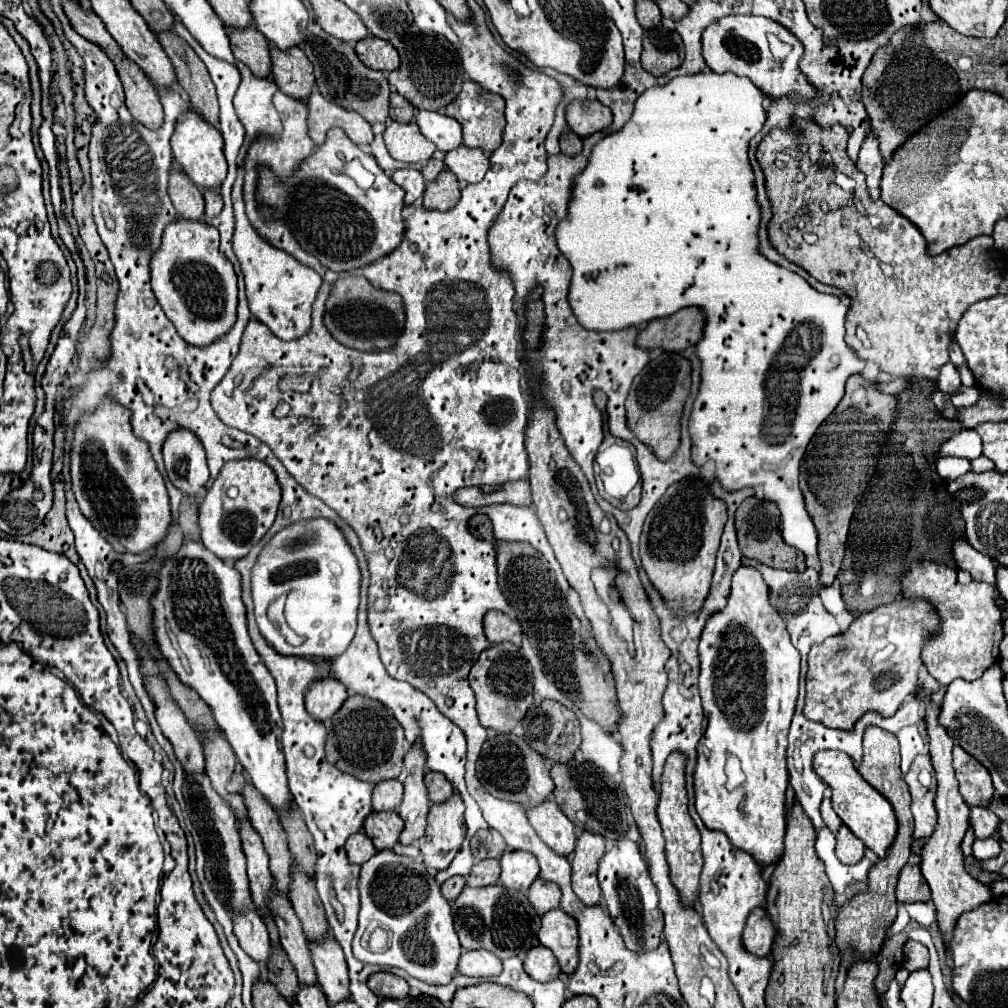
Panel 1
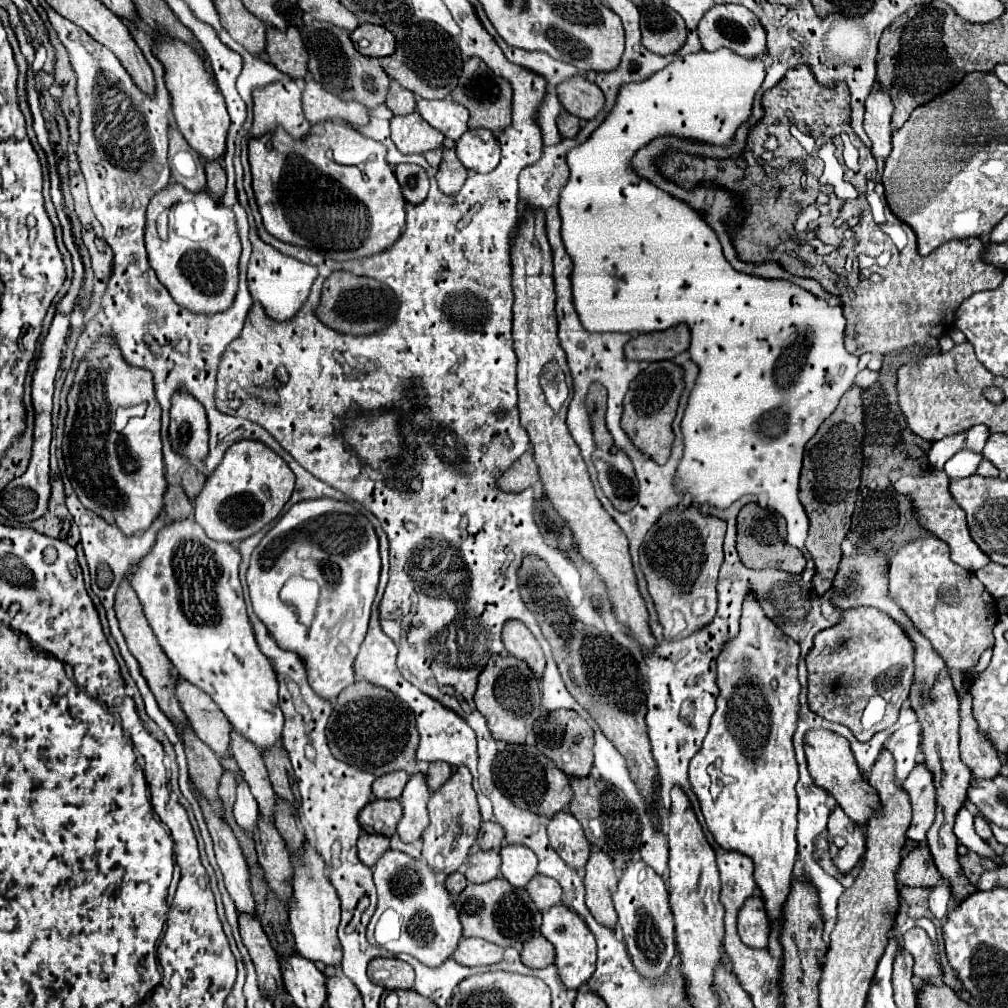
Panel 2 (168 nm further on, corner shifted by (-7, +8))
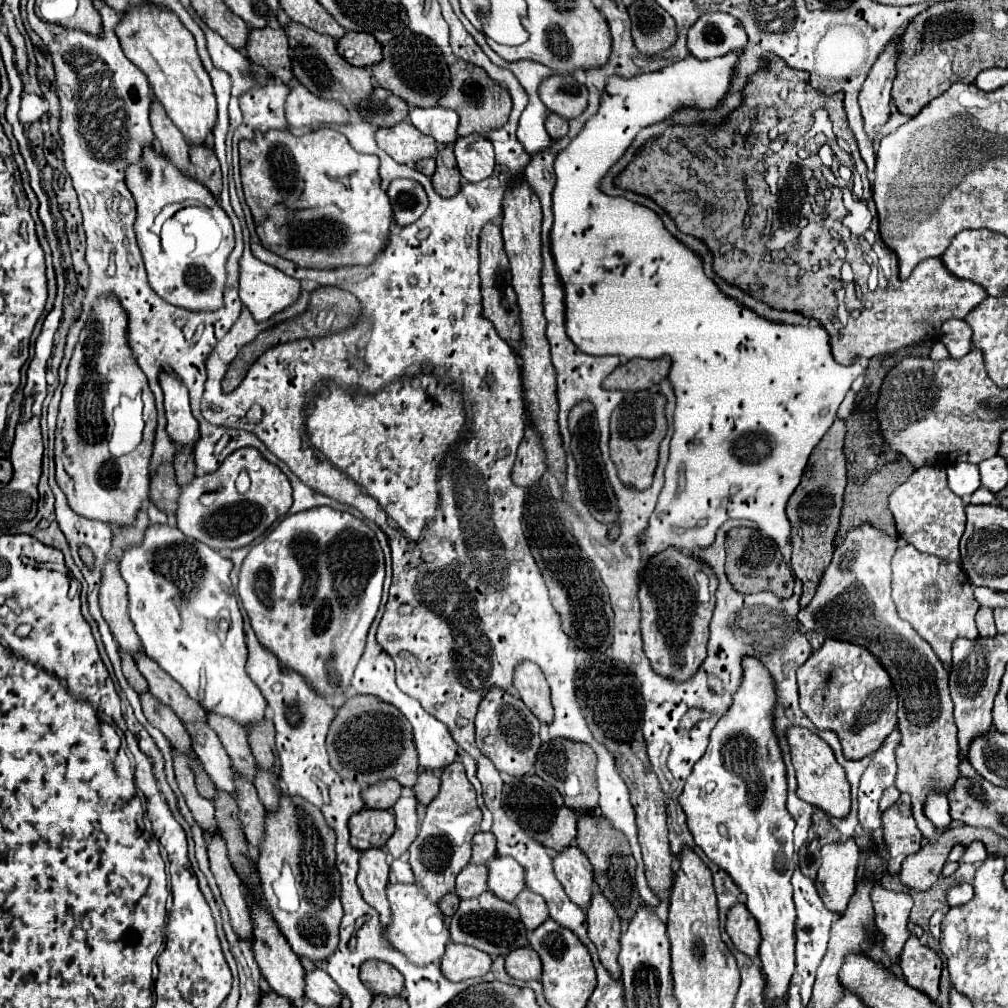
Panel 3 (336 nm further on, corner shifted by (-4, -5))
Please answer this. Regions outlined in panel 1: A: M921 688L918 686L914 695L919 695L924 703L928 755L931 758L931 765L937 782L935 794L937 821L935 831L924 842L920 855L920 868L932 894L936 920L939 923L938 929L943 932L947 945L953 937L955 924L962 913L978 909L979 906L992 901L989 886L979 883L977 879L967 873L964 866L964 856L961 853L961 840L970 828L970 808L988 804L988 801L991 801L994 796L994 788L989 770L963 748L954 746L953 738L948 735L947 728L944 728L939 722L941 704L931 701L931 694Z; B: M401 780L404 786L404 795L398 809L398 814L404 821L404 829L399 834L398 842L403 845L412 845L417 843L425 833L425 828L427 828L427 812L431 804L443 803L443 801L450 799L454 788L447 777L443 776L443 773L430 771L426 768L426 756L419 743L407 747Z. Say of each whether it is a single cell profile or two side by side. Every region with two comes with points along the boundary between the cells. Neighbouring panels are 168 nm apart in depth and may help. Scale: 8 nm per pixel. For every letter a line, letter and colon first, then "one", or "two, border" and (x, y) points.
A: two, border (953, 745), (951, 748), (951, 764), (954, 777), (957, 781), (958, 791), (969, 808)
B: two, border (427, 769), (424, 772), (423, 781), (428, 799), (432, 803)

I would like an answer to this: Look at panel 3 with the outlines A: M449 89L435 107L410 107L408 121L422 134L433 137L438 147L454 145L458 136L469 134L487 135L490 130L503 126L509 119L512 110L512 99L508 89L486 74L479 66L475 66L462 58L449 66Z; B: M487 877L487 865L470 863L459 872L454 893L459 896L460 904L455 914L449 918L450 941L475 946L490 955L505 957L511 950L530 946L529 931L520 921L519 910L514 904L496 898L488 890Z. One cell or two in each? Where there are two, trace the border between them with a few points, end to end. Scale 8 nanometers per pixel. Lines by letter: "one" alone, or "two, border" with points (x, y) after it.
A: two, border (437, 105), (452, 109), (458, 115), (456, 127), (458, 135)
B: two, border (487, 889), (474, 897), (460, 899)

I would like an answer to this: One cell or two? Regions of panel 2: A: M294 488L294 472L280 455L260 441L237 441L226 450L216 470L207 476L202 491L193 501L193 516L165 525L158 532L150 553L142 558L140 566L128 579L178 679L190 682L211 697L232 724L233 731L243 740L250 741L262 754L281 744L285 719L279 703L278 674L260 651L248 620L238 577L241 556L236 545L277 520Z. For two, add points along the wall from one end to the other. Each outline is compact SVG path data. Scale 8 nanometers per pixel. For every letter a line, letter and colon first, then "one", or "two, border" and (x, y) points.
A: two, border (193, 517), (210, 537), (235, 545)

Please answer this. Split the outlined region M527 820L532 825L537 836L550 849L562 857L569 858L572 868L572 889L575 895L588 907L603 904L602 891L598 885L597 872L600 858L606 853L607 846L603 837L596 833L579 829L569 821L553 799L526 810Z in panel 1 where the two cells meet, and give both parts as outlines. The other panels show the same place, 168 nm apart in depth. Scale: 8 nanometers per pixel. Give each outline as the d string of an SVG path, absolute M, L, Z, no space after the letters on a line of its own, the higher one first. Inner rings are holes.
M553 799L526 810L527 820L550 849L569 858L575 850L579 828L569 821Z
M579 829L576 847L569 856L572 868L572 889L588 907L603 904L602 891L598 885L597 872L600 858L606 853L603 837Z

